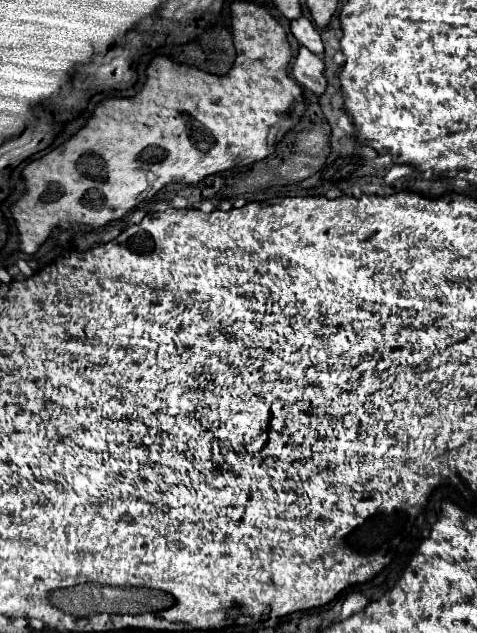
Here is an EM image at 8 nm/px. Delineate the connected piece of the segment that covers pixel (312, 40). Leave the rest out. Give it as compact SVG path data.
M298 17L296 21L292 21L292 33L294 37L298 39L298 43L302 47L306 47L308 51L312 51L314 55L324 55L324 45L322 45L322 39L320 39L320 33L318 29L310 23L310 19L306 17Z

